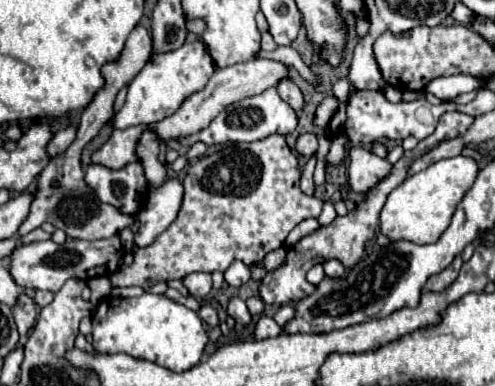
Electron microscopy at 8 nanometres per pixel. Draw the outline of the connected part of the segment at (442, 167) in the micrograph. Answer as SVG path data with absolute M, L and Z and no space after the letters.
M447 158L439 160L411 178L405 178L387 198L381 210L381 232L391 240L409 240L415 244L435 242L449 226L451 216L461 202L463 194L473 186L479 166L473 158Z

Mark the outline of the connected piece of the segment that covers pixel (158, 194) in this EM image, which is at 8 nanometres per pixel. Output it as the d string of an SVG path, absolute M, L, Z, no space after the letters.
M167 180L149 192L139 212L139 232L135 234L137 248L149 246L177 218L181 198L183 184L179 180Z

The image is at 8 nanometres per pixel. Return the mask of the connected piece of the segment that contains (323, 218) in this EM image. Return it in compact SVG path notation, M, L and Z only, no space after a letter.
M325 202L325 204L323 204L323 212L321 212L321 216L317 218L319 224L321 224L321 226L327 226L327 224L331 224L335 218L337 218L337 212L335 212L333 204L331 204L331 202Z

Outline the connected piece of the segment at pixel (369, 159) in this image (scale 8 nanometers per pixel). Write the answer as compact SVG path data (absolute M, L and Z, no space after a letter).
M349 148L349 186L357 194L367 194L371 186L387 178L393 164L365 148Z

